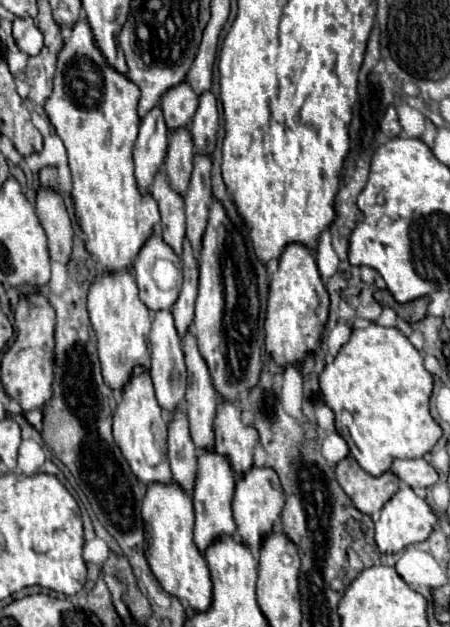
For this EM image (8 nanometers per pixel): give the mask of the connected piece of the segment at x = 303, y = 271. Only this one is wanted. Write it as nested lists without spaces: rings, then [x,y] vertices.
[[[287,244],[279,256],[277,272],[271,278],[265,318],[265,346],[273,360],[281,366],[299,362],[315,352],[329,314],[329,296],[317,270],[313,252],[303,244]]]

